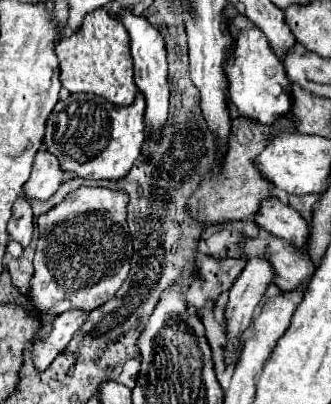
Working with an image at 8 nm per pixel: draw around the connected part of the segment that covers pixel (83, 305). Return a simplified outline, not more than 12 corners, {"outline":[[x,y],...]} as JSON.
{"outline":[[81,186],[37,218],[29,296],[59,314],[45,370],[129,276],[125,192]]}

